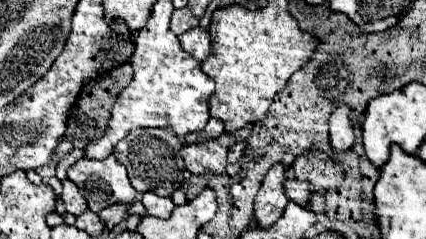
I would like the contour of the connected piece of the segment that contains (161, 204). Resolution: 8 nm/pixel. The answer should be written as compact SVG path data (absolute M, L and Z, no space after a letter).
M153 191L143 193L141 203L145 205L147 215L161 217L161 219L167 219L171 215L171 211L175 209L175 203L171 201L171 197L157 197L157 193L153 193Z

